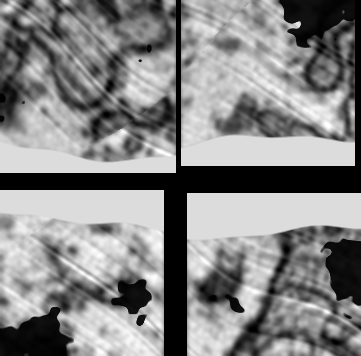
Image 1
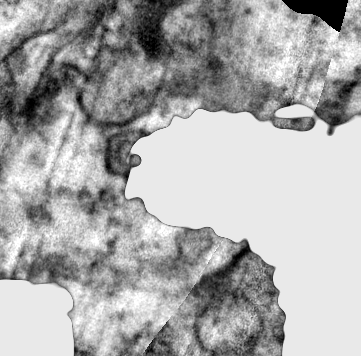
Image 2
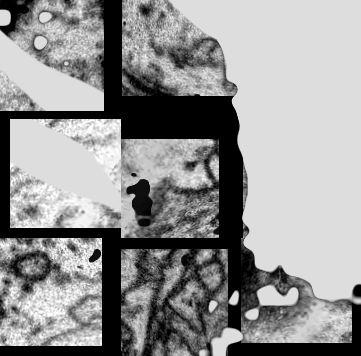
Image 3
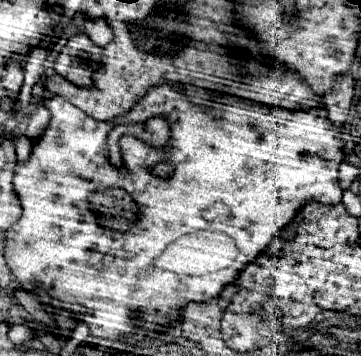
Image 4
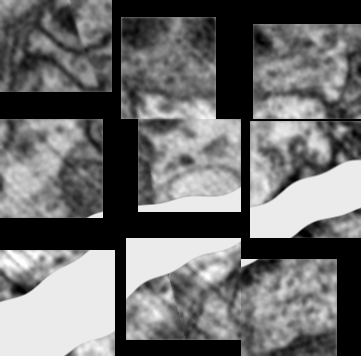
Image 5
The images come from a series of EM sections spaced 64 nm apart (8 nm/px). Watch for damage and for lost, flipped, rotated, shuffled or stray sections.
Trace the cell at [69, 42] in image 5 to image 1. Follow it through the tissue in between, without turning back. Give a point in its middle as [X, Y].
[41, 13]

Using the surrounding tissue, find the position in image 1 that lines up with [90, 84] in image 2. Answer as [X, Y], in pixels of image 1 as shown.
[61, 50]

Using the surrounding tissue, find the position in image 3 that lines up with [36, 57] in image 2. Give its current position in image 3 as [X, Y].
[140, 305]

